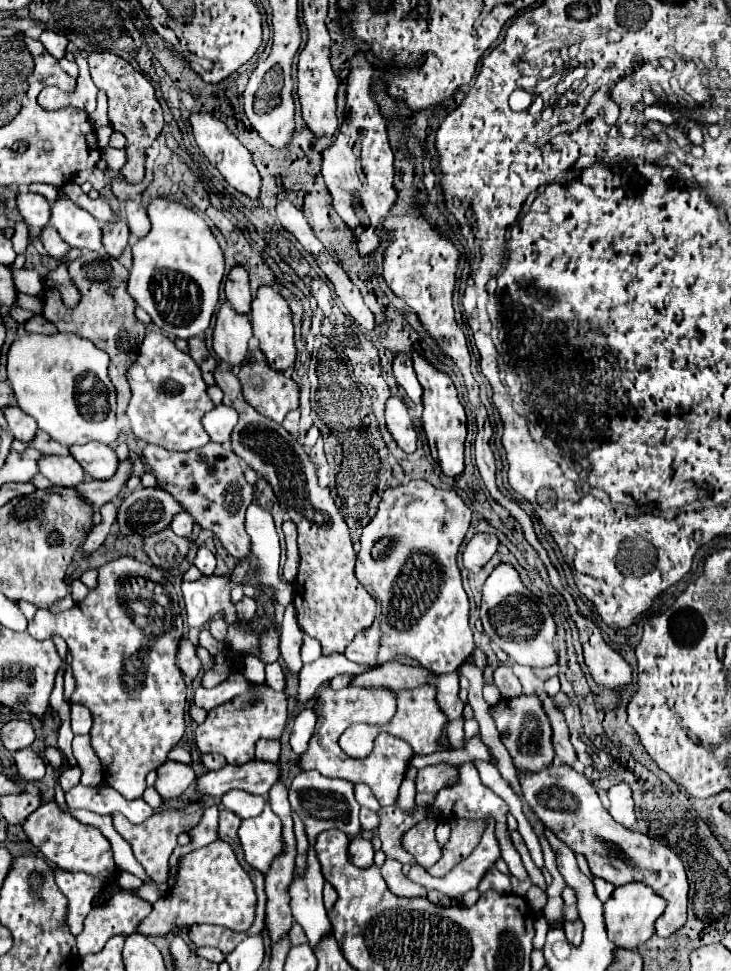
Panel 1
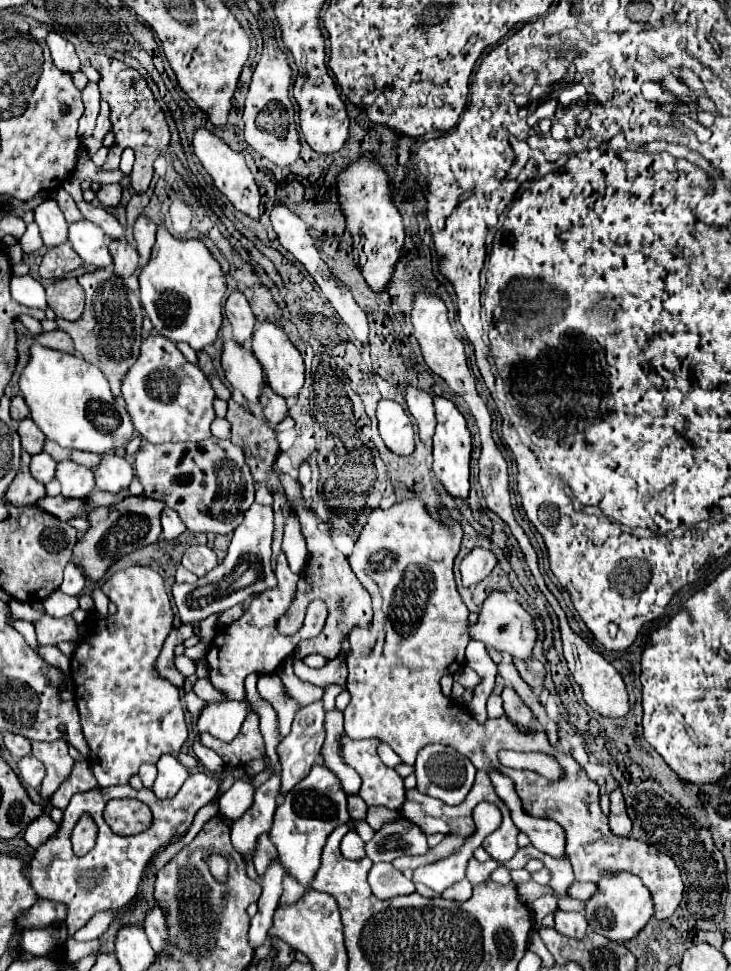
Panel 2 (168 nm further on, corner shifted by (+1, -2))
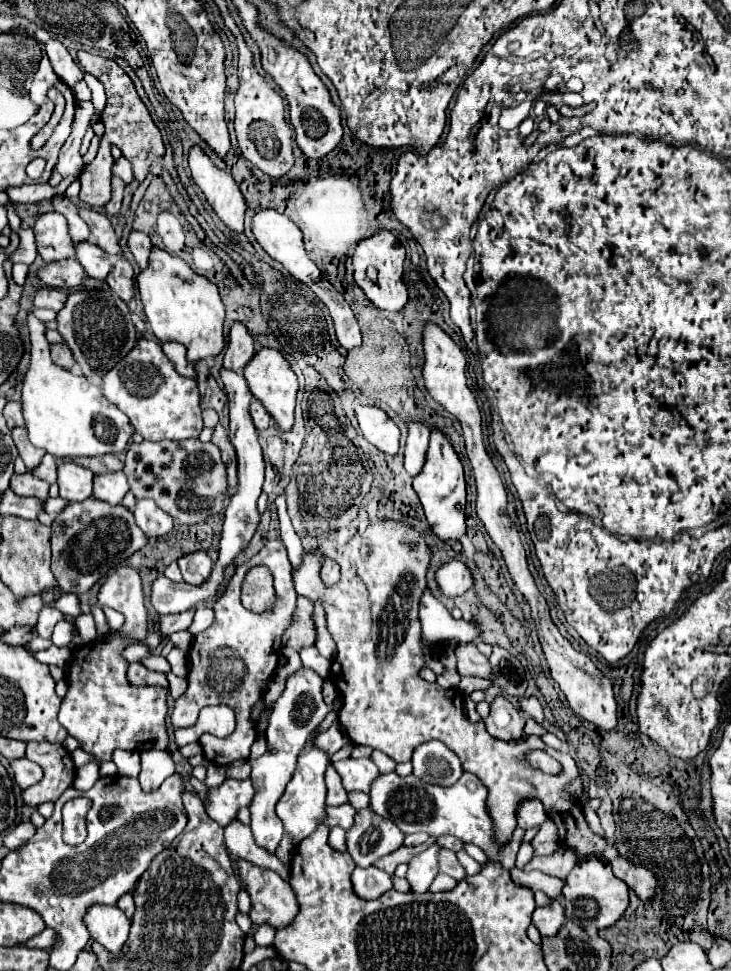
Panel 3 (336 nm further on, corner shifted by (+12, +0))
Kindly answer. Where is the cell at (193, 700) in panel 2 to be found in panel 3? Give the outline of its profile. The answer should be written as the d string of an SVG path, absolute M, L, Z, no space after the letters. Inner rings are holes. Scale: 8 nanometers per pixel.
M169 672L167 680L169 680L169 692L173 698L179 698L187 690L187 678L179 678L173 672Z

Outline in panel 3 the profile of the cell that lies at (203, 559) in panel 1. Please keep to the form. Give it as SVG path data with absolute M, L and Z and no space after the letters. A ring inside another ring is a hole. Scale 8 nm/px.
M193 552L193 554L187 554L183 558L177 560L179 568L181 568L181 574L183 574L183 580L187 584L205 584L205 580L209 580L209 574L211 574L211 558L207 556L207 552Z

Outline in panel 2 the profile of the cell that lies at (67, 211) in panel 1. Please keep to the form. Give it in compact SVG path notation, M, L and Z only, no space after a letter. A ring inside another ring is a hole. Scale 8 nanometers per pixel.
M80 220L68 226L68 240L74 252L84 260L84 264L92 264L98 268L106 268L112 264L112 256L108 252L108 236L92 222Z

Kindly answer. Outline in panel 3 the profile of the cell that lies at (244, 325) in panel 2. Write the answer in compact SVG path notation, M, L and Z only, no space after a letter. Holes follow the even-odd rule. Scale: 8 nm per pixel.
M235 322L229 330L229 340L227 340L227 350L223 358L223 368L233 370L233 372L243 372L245 364L255 354L255 342L247 328L241 322Z

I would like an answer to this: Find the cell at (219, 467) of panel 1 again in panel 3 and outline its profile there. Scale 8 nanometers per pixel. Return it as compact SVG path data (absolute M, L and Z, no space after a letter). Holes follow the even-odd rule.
M143 440L141 444L131 444L125 456L125 468L131 492L139 498L155 500L167 514L177 518L181 524L197 524L207 520L213 514L219 514L227 506L227 482L225 482L225 464L221 460L219 448L211 442L203 444L199 440L161 440L149 442Z

